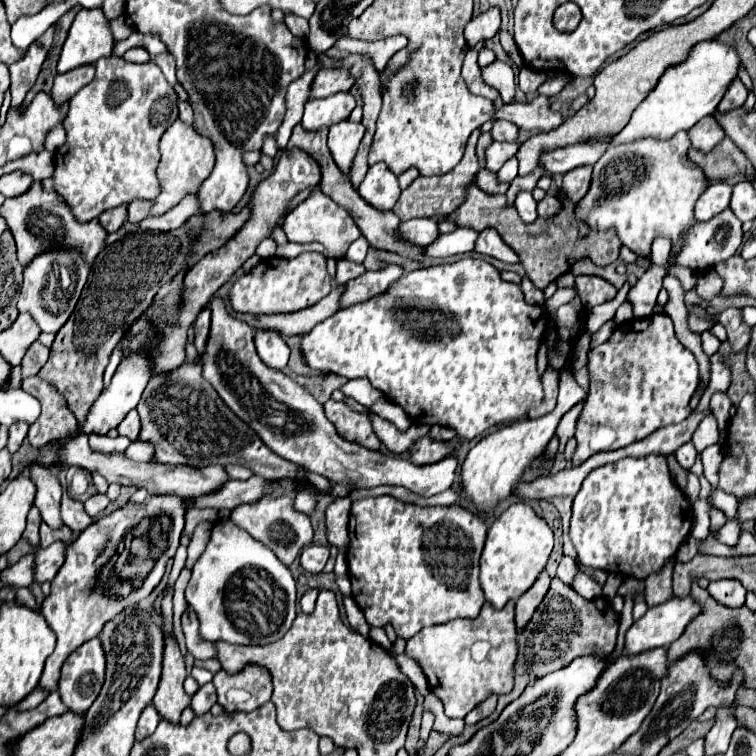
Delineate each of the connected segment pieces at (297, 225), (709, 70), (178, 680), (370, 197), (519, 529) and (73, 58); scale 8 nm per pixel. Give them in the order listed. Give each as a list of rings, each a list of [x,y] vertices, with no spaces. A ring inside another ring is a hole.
[[[315,188],[311,194],[311,200],[305,200],[295,208],[295,212],[289,212],[283,220],[283,232],[289,242],[299,242],[299,244],[309,244],[309,242],[321,242],[331,258],[343,258],[351,242],[355,242],[361,232],[355,228],[353,218],[347,214],[345,208],[337,206],[329,196],[321,192],[321,188]]]
[[[719,40],[697,44],[683,64],[667,68],[655,90],[637,106],[629,124],[613,138],[613,142],[633,142],[643,136],[671,138],[679,130],[693,128],[701,118],[713,116],[729,84],[737,78],[739,66],[741,58],[733,46]]]
[[[165,638],[165,658],[163,658],[163,676],[159,682],[159,690],[153,698],[153,706],[161,714],[163,720],[177,724],[181,712],[189,706],[189,696],[183,690],[183,682],[187,678],[185,660],[177,646],[175,638]]]
[[[375,164],[367,170],[367,176],[359,184],[357,192],[373,208],[377,208],[379,212],[387,212],[399,200],[401,188],[395,174],[387,172],[385,164]]]
[[[523,502],[513,504],[491,524],[485,540],[479,576],[485,602],[495,608],[503,608],[509,600],[517,600],[521,594],[525,594],[543,572],[551,550],[553,530],[547,526],[547,522],[541,520],[531,506]]]
[[[101,8],[79,10],[69,36],[63,44],[57,72],[69,72],[79,66],[95,64],[99,58],[109,58],[115,48],[115,38]]]

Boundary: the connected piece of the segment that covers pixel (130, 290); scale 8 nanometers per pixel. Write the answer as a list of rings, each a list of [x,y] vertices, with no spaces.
[[[247,204],[239,214],[229,212],[227,216],[211,216],[211,220],[203,222],[203,236],[195,244],[189,244],[185,234],[187,226],[195,226],[195,222],[185,222],[181,228],[171,232],[133,232],[125,238],[105,248],[95,258],[91,268],[91,276],[81,292],[75,312],[57,332],[51,356],[47,364],[41,368],[39,376],[51,382],[67,400],[69,410],[77,420],[87,416],[87,408],[91,400],[99,396],[103,390],[103,372],[109,362],[113,346],[121,340],[127,328],[147,310],[155,292],[175,276],[175,270],[183,266],[183,262],[197,262],[205,254],[219,250],[227,240],[231,240],[239,228],[251,218],[251,204]]]

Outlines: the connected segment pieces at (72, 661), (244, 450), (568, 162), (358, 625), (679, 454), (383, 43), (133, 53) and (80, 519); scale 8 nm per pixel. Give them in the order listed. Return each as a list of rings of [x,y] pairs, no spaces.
[[[99,638],[89,640],[71,652],[61,668],[59,694],[63,704],[73,712],[87,712],[99,696],[105,676],[105,656]]]
[[[181,364],[179,368],[175,368],[173,372],[159,372],[153,374],[143,396],[141,402],[137,404],[137,412],[141,418],[141,432],[139,432],[139,440],[141,442],[149,442],[155,446],[157,450],[157,460],[161,464],[187,464],[187,466],[195,466],[195,468],[205,468],[211,464],[241,464],[249,470],[253,470],[253,474],[263,476],[265,480],[295,480],[299,468],[287,460],[283,460],[281,456],[275,456],[275,452],[271,452],[263,440],[259,440],[259,436],[255,436],[255,432],[251,432],[251,428],[247,428],[247,424],[243,424],[243,420],[239,420],[225,404],[223,400],[219,400],[219,394],[211,388],[211,384],[207,384],[201,376],[201,364]]]
[[[581,142],[581,144],[555,148],[555,150],[543,150],[539,156],[539,166],[551,174],[557,172],[565,174],[571,168],[595,164],[595,160],[599,160],[599,156],[603,154],[603,148],[607,148],[607,144],[603,142],[593,142],[593,144]]]
[[[343,596],[343,606],[345,606],[345,614],[347,614],[347,620],[349,620],[349,626],[359,632],[361,636],[369,638],[369,624],[367,620],[363,620],[363,612],[359,612],[359,606],[355,604],[355,600],[351,596]]]
[[[687,442],[687,444],[683,444],[677,452],[675,452],[675,458],[677,458],[677,462],[681,464],[681,468],[685,468],[685,470],[689,470],[691,466],[693,466],[693,462],[695,462],[695,456],[697,456],[697,450],[695,450],[695,446],[693,446],[693,442]]]
[[[347,36],[347,40],[339,38],[335,48],[351,52],[351,54],[367,54],[373,62],[377,72],[383,72],[387,60],[401,48],[407,46],[407,38],[405,36],[391,36],[391,38],[383,38],[383,40],[375,40],[375,42],[361,42],[361,40],[353,40]]]
[[[131,48],[131,50],[127,50],[125,52],[125,56],[123,56],[125,60],[129,60],[129,62],[149,62],[151,58],[149,58],[149,52],[145,50],[145,48]]]
[[[63,494],[61,516],[63,516],[63,522],[65,522],[73,532],[81,532],[83,528],[87,528],[87,526],[93,522],[93,518],[83,510],[83,504],[71,500],[67,494]]]

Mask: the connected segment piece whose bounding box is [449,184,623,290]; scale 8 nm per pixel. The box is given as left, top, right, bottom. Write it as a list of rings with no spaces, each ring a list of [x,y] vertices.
[[[471,184],[471,192],[467,194],[467,200],[449,218],[455,220],[457,226],[467,226],[467,228],[473,228],[475,232],[483,232],[485,228],[495,228],[499,236],[503,238],[503,242],[507,242],[507,246],[511,246],[519,254],[529,280],[539,290],[543,290],[545,286],[555,282],[559,276],[569,272],[569,268],[579,260],[589,258],[597,266],[613,264],[619,258],[619,250],[623,246],[615,230],[599,232],[599,230],[587,228],[587,222],[575,216],[577,202],[571,202],[567,196],[563,196],[561,190],[557,198],[561,202],[561,210],[555,216],[537,218],[533,224],[527,226],[525,222],[519,220],[515,206],[507,204],[507,198],[503,194],[491,196],[481,192],[475,184]]]

